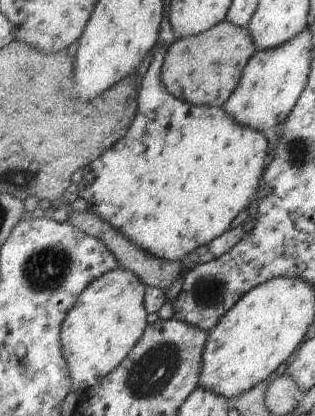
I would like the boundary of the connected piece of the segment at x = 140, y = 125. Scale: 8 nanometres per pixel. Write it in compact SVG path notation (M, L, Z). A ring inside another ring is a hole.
M157 42L154 45L154 49L153 59L143 81L140 83L137 113L132 124L128 127L125 137L122 137L102 156L99 156L83 168L83 177L77 184L78 197L85 199L87 211L93 212L107 223L110 223L114 230L121 232L128 240L131 240L136 246L142 247L147 253L170 262L181 262L190 253L195 252L197 247L208 245L210 241L213 241L229 230L233 219L241 211L248 209L251 203L254 203L254 199L251 196L255 195L258 191L260 179L263 177L264 170L266 169L265 157L267 156L269 145L263 133L237 123L230 115L225 113L225 110L212 108L211 106L196 106L172 96L160 80L160 69L162 68L167 48L161 42Z

